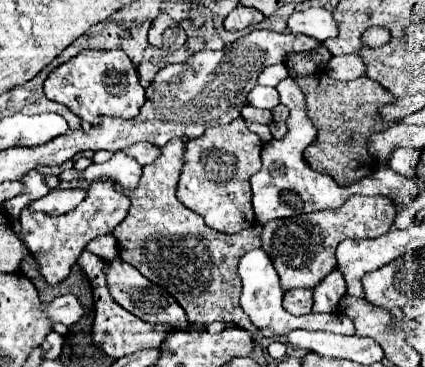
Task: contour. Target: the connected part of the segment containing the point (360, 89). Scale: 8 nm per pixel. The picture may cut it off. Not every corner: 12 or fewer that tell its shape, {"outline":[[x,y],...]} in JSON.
{"outline":[[362,76],[296,78],[318,136],[312,170],[354,184],[376,168],[368,136],[394,102]]}

